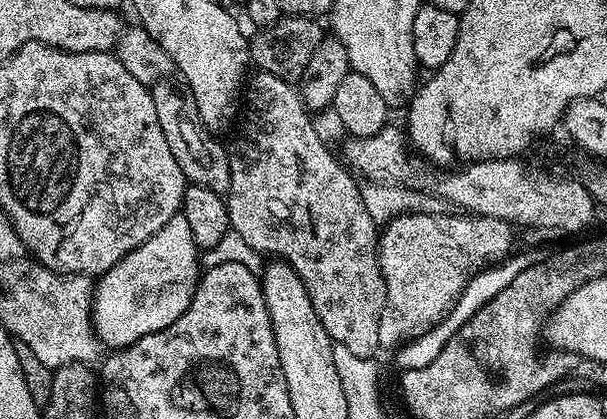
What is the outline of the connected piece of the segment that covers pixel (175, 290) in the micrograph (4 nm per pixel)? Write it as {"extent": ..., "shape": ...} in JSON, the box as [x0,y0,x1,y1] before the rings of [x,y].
{"extent":[91,215,201,350],"shape":[[[176,215],[141,247],[129,251],[94,282],[91,322],[108,350],[126,349],[145,335],[162,333],[189,307],[201,276],[201,250],[189,231],[189,223]]]}

